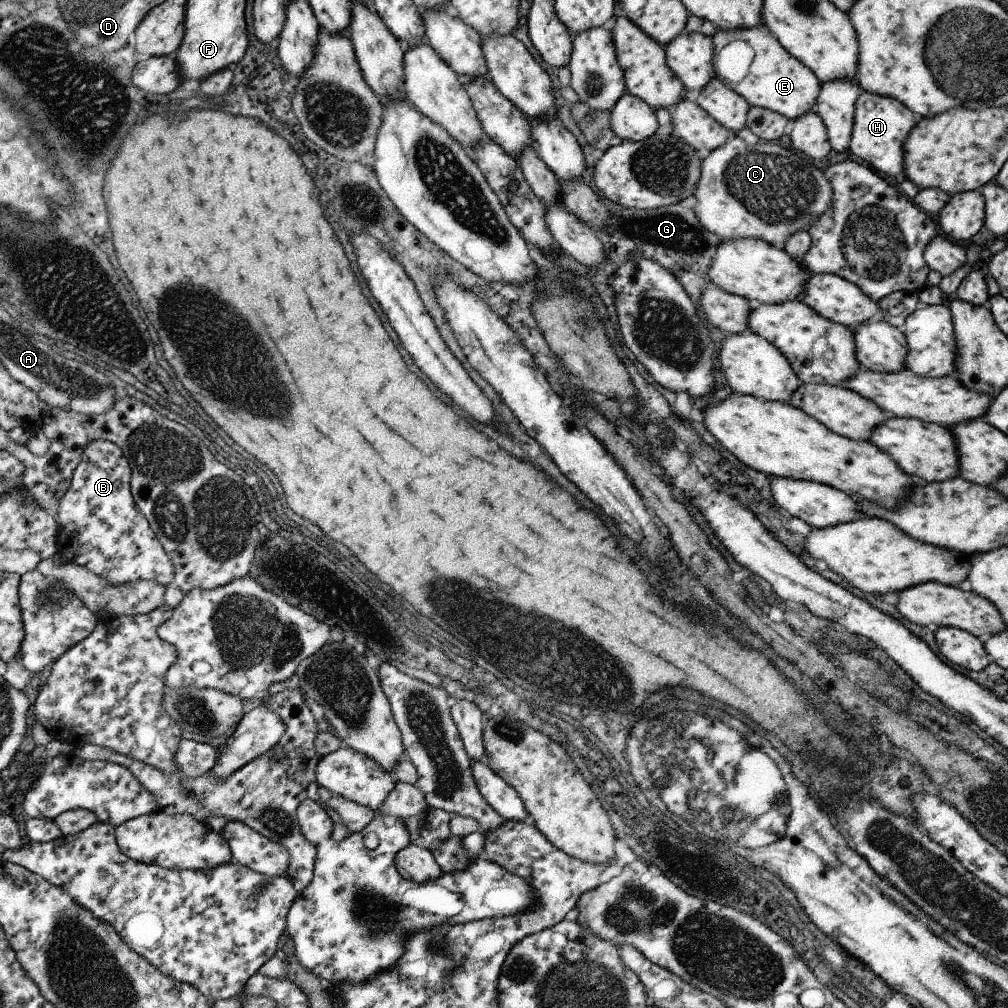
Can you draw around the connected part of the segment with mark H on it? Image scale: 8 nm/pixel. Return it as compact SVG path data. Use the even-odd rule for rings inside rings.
M861 92L854 108L854 126L852 126L849 146L851 157L868 164L872 169L886 176L903 180L905 174L902 146L918 119L919 117L912 110L894 98Z

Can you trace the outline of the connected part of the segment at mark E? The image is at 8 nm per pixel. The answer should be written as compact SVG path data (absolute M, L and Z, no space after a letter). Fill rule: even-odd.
M760 24L754 28L738 28L738 30L718 29L712 36L712 42L715 53L720 52L725 46L736 44L748 44L754 49L752 64L748 68L748 74L742 80L738 80L738 82L721 80L740 96L743 96L750 107L768 108L786 116L788 120L796 120L802 114L810 112L812 106L816 104L816 98L820 92L820 80L803 62L784 50L784 47L776 40L766 25Z

